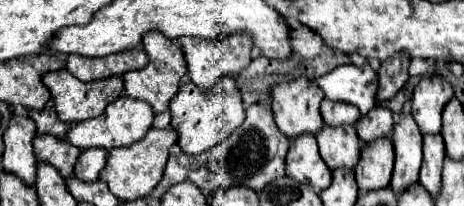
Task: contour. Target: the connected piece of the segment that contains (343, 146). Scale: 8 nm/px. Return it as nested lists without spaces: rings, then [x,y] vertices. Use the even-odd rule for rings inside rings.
[[[324,129],[320,131],[318,147],[320,147],[320,157],[330,169],[338,167],[354,167],[360,157],[362,141],[356,135],[356,129]]]

